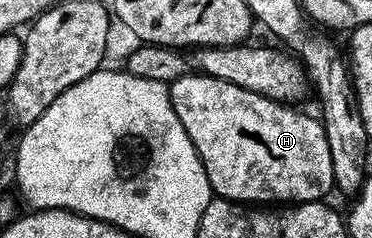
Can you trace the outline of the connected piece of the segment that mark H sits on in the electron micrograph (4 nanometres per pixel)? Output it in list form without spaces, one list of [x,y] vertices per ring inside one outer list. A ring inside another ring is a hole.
[[[190,75],[181,77],[169,86],[169,98],[175,107],[175,115],[179,115],[179,123],[187,131],[187,135],[192,139],[195,151],[207,171],[207,179],[211,183],[214,194],[225,197],[228,201],[239,201],[242,203],[300,203],[302,201],[319,201],[328,198],[328,193],[334,188],[332,177],[332,163],[330,148],[327,145],[327,135],[325,134],[322,122],[316,116],[308,117],[305,113],[300,113],[300,108],[290,107],[280,101],[272,101],[263,95],[255,95],[243,87],[235,87],[235,83],[220,81],[214,77],[204,75]]]

